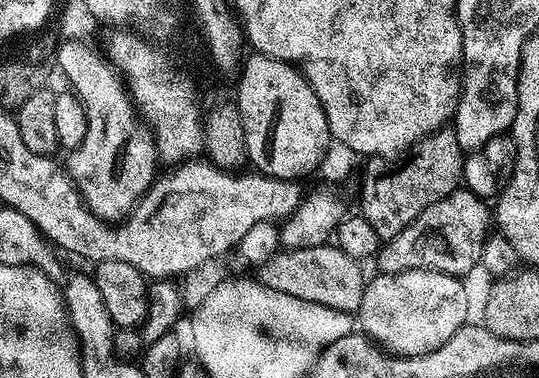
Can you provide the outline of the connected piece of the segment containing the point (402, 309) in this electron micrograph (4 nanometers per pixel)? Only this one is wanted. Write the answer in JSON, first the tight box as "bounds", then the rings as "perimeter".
{"bounds":[357,270,468,356],"perimeter":[[[435,270],[405,271],[400,274],[376,273],[366,283],[364,299],[357,311],[362,333],[385,347],[390,353],[402,356],[406,350],[433,352],[468,325],[467,290],[453,275]]]}

